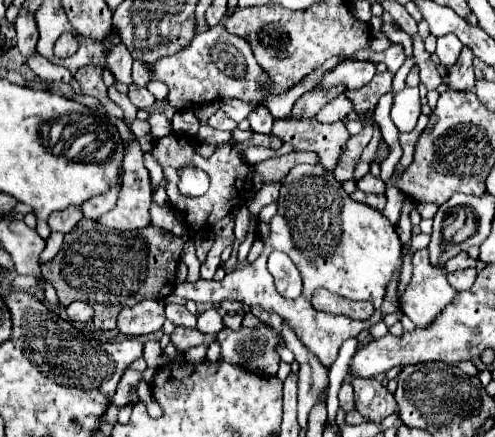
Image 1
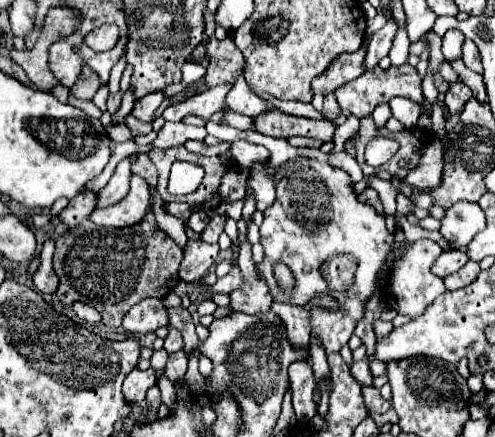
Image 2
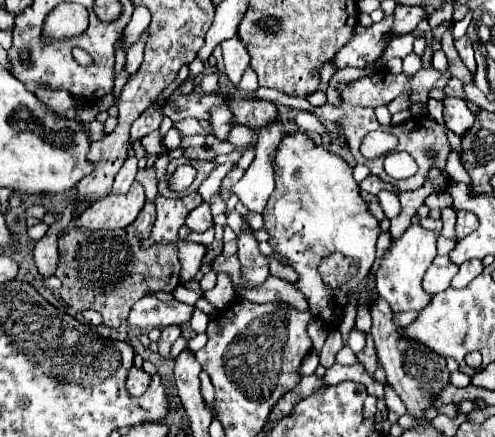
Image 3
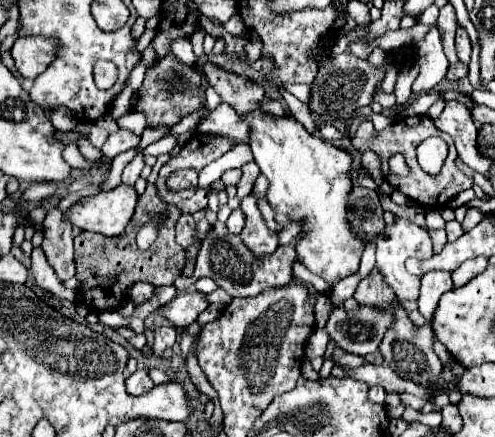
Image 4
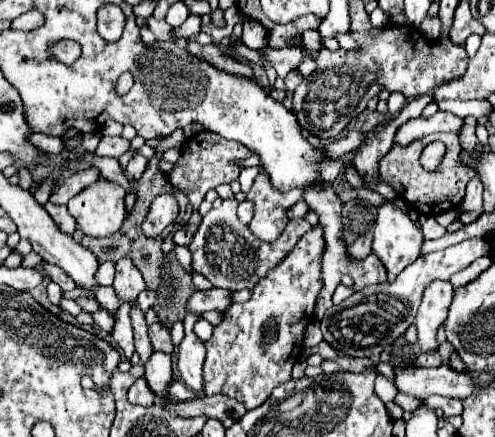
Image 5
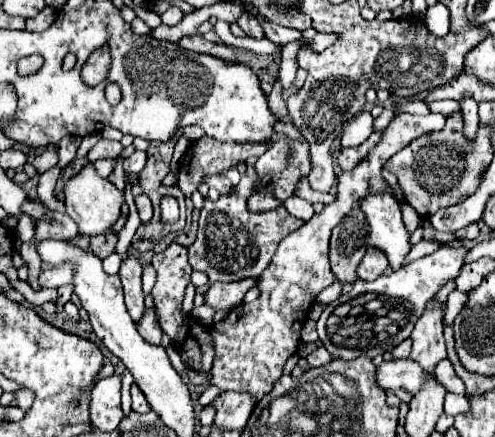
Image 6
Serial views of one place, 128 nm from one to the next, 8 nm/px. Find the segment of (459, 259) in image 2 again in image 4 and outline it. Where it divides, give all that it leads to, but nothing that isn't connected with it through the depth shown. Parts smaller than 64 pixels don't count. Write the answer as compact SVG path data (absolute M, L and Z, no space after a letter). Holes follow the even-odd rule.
M445 229L429 230L429 235L433 242L433 252L437 254L448 242L446 231ZM428 272L422 278L420 296L418 296L418 310L426 318L426 322L432 322L432 316L434 316L440 296L452 288L454 288L454 284L450 278L450 272Z

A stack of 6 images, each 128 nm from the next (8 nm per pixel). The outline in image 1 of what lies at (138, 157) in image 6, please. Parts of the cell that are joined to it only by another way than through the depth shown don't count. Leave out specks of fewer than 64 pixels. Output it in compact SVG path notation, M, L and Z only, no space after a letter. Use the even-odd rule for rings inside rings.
M116 184L116 188L110 188L108 192L104 192L104 194L100 194L100 196L94 196L92 200L86 200L86 202L82 204L84 216L98 220L100 214L106 214L108 210L112 210L112 208L116 206L116 198L118 198L120 188L122 188L122 184Z

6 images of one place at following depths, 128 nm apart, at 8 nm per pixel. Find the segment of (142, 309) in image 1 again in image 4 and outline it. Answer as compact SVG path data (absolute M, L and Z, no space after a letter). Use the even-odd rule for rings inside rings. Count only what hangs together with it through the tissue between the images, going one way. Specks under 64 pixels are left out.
M190 288L186 294L174 298L172 302L168 302L166 306L162 306L162 316L166 320L170 320L176 328L188 326L192 324L200 312L204 312L208 308L206 296L194 288Z

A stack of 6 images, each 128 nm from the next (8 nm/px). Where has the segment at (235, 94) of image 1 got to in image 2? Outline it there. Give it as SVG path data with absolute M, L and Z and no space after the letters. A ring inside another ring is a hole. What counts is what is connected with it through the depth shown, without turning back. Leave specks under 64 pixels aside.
M228 36L222 42L210 38L208 42L210 66L204 76L204 88L214 88L220 84L234 84L234 78L244 70L246 62L242 52L236 48L234 40Z

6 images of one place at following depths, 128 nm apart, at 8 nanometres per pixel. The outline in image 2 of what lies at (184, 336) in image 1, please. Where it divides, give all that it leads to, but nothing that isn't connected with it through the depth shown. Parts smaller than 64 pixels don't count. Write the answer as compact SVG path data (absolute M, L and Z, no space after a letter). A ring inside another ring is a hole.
M168 326L168 336L166 336L166 340L164 340L164 350L166 350L168 354L174 354L174 352L178 352L180 348L182 348L182 336L180 336L180 332L176 332L176 328Z

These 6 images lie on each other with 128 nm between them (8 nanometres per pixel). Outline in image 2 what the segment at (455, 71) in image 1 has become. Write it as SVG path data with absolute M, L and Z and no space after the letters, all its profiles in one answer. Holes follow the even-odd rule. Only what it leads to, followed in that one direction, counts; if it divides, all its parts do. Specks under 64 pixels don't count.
M460 80L456 84L450 86L450 90L446 92L446 98L444 98L444 104L448 106L448 110L452 114L460 114L464 110L464 104L468 102L468 98L472 98L472 90Z

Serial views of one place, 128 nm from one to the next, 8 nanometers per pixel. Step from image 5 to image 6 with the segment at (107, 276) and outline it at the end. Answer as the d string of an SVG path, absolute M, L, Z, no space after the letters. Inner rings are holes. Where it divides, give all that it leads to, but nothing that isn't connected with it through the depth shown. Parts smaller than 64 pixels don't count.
M112 253L103 260L104 271L109 275L116 275L122 264L122 258L117 253Z

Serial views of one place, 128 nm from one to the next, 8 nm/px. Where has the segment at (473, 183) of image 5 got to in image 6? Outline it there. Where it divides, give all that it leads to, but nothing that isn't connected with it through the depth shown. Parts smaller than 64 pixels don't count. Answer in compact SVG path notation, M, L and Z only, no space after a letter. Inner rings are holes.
M472 98L460 100L460 110L464 114L464 132L472 140L478 130L478 102Z

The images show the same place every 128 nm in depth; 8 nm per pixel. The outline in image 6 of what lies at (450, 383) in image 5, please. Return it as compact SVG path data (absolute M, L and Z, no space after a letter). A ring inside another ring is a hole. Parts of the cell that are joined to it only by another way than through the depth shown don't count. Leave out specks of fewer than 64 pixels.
M390 360L376 368L376 384L382 390L406 390L416 394L428 380L428 374L412 360Z

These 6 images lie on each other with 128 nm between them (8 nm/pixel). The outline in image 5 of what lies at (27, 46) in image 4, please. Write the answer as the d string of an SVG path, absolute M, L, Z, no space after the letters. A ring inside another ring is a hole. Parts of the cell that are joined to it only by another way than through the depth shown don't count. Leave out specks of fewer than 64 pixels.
M62 40L50 48L50 54L52 54L52 58L71 66L72 62L80 58L80 46L72 40Z

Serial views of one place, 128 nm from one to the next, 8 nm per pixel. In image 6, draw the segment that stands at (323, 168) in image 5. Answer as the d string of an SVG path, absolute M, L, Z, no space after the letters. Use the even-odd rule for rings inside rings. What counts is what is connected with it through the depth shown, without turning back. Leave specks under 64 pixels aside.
M280 122L274 125L274 130L278 134L286 134L288 137L293 140L304 140L304 136L296 126L294 126L291 122Z

